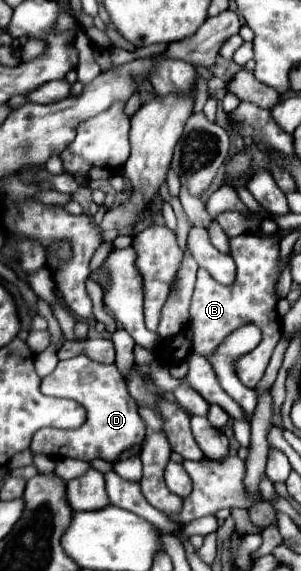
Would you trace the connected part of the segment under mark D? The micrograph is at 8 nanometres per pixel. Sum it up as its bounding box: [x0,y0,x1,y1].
[31,355,145,463]

